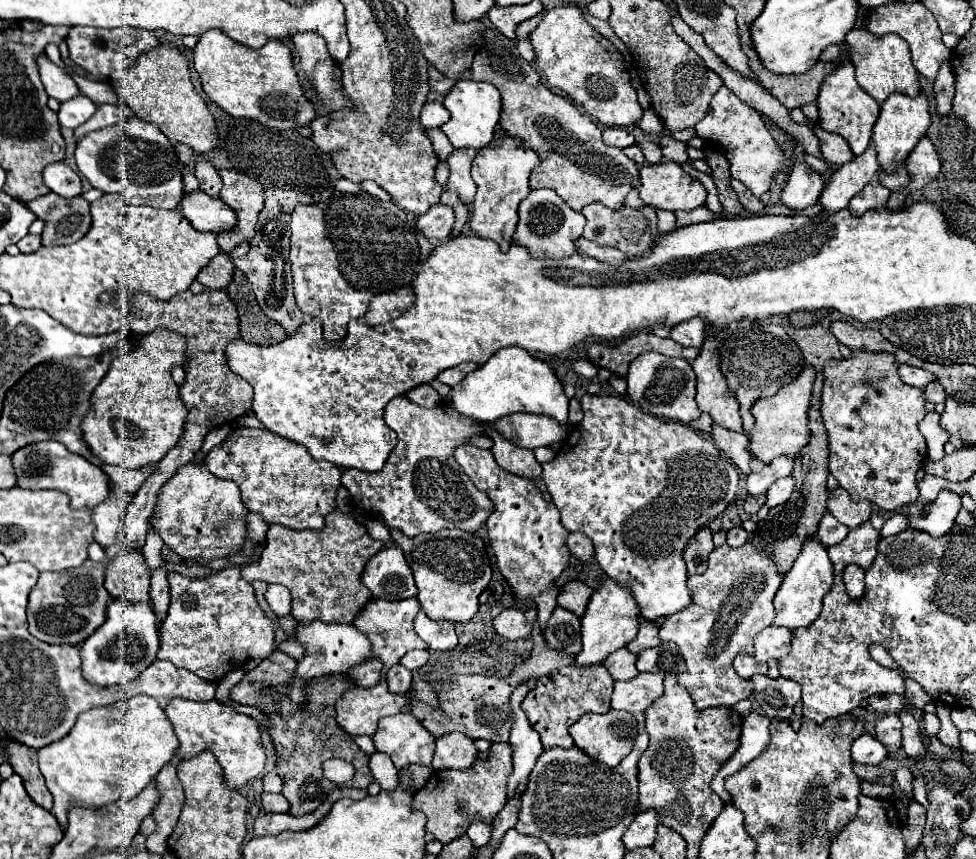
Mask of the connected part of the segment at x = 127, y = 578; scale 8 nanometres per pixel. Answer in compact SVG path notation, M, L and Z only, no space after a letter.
M142 547L118 555L106 569L106 589L112 597L128 601L148 601L150 569L142 557Z

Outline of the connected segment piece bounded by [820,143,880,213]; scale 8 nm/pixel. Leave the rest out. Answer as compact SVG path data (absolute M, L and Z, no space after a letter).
M870 143L860 157L854 157L850 163L842 165L838 171L832 173L830 183L820 195L820 203L824 205L824 211L836 213L848 207L850 199L858 191L862 191L864 185L870 183L870 179L876 175L878 169L880 165L876 159L876 149L874 149L874 143Z

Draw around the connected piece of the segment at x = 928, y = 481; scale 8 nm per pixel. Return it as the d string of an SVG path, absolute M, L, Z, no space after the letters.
M926 475L920 483L920 495L926 499L926 501L934 501L938 497L938 493L942 489L950 489L950 491L960 491L960 483L950 483L950 481L944 481L940 477L932 477L932 475Z

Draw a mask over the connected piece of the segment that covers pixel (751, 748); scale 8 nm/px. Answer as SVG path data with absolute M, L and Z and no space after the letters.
M754 711L744 719L738 751L722 765L718 775L712 779L712 789L724 803L732 803L730 793L724 789L724 779L728 775L734 775L740 767L744 767L748 761L758 757L768 747L768 743L770 743L768 725L770 725L770 719L766 715L760 715Z

